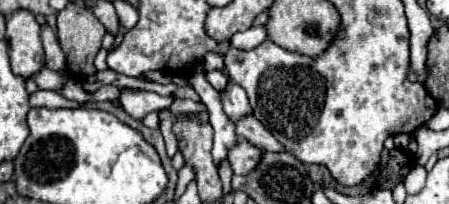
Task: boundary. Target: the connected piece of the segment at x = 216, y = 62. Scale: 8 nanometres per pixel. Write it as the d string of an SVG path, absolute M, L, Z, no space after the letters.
M208 53L206 57L204 57L204 69L206 71L222 71L224 69L224 59L222 57L218 57L218 55L214 55L214 53Z

